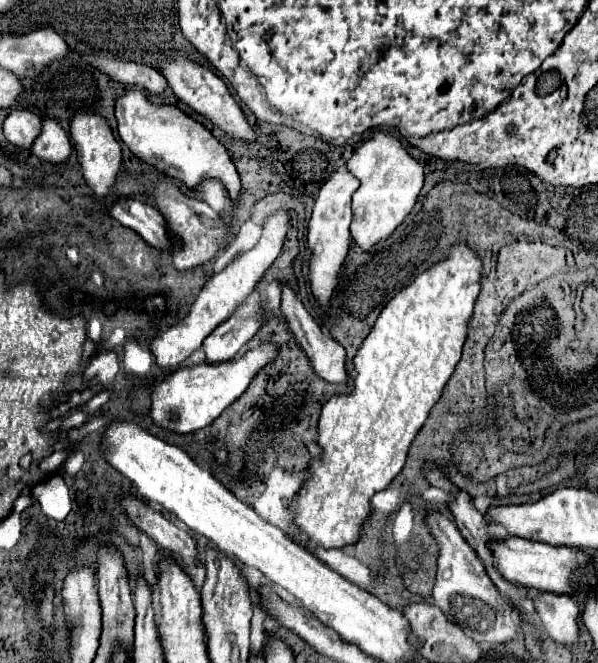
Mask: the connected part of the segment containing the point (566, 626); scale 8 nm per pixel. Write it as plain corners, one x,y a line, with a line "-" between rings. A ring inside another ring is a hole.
538,592
532,598
536,614
546,630
546,634
564,646
574,646
580,642
578,618
582,616
578,600
570,596
556,596
550,592

